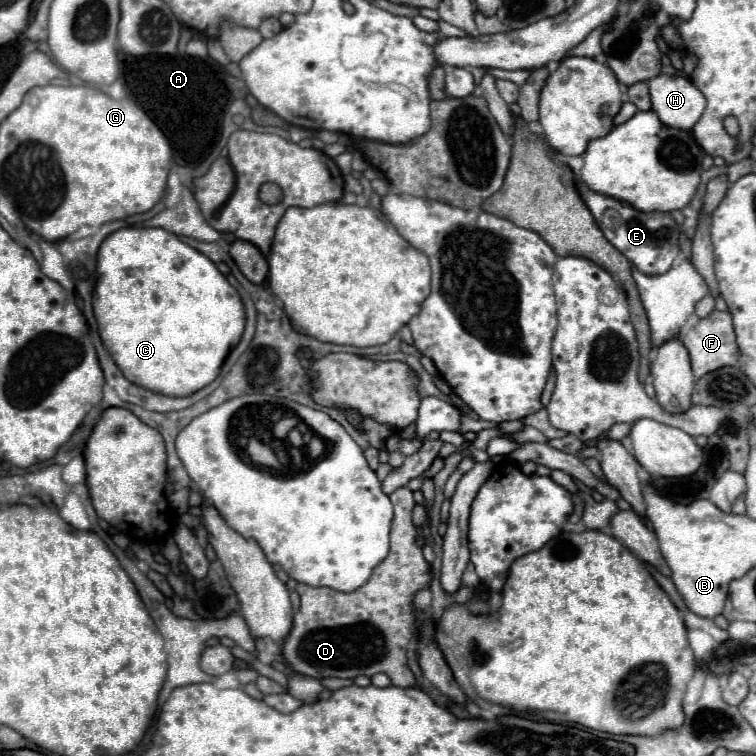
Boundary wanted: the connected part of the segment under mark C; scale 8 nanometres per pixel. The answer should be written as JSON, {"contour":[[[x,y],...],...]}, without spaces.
{"contour":[[[122,228],[102,242],[96,272],[94,316],[98,332],[104,348],[130,382],[164,396],[190,396],[220,374],[228,352],[242,338],[244,304],[210,258],[164,228]]]}

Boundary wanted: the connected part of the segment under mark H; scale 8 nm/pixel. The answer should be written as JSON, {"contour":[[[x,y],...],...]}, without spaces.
{"contour":[[[658,74],[648,86],[652,110],[666,126],[690,130],[700,120],[706,108],[706,98],[690,78]]]}

